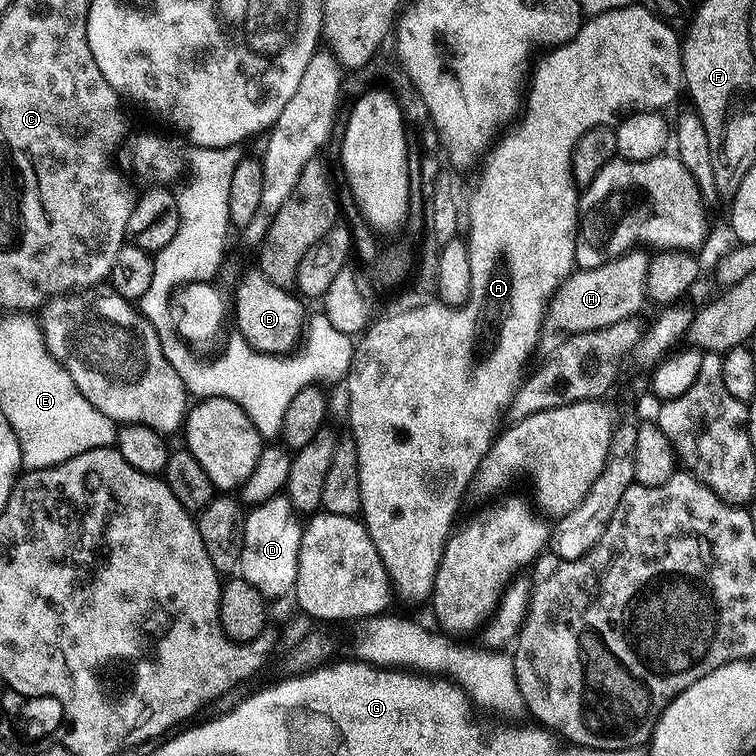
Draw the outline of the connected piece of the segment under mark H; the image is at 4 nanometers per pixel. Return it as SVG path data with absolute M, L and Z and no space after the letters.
M644 250L623 252L618 258L597 268L581 268L560 285L560 289L548 303L548 313L544 315L542 333L543 347L554 350L566 338L574 334L586 334L614 326L623 320L631 320L646 304L646 272L650 270L652 256Z

